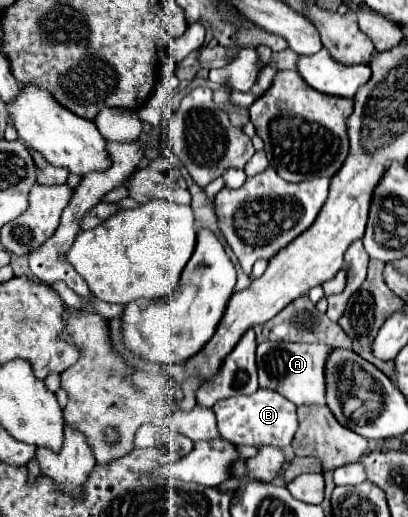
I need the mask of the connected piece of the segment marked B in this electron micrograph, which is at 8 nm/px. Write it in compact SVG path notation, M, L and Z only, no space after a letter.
M258 389L252 395L238 395L218 401L214 405L214 413L218 419L218 431L224 439L234 445L274 445L274 447L288 447L296 429L296 405L290 403L280 393L272 389Z

